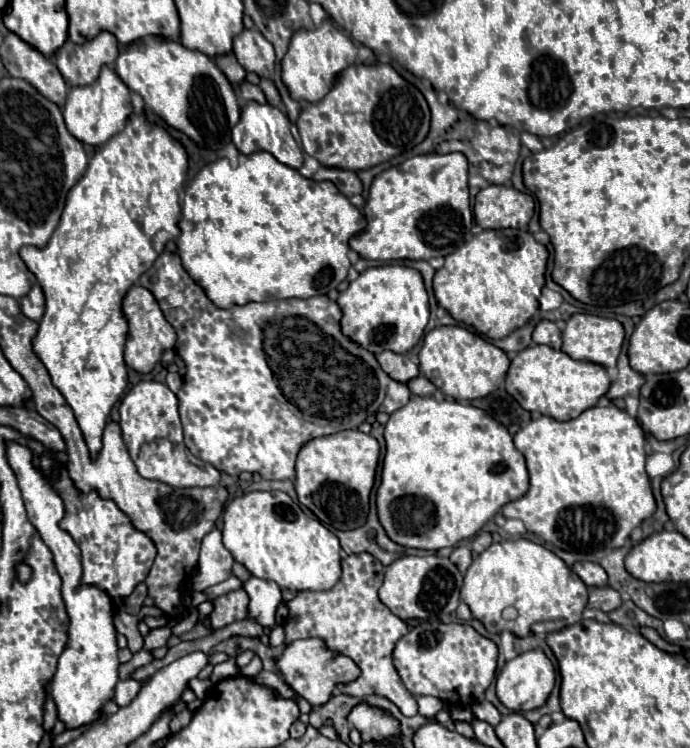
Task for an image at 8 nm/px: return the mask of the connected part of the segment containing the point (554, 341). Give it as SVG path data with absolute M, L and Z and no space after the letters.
M541 321L533 331L533 341L561 349L561 331L553 321Z

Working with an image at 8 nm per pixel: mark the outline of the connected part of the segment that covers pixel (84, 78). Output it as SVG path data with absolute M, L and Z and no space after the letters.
M111 33L97 35L91 43L75 45L67 41L55 53L53 61L71 87L83 87L95 83L105 63L115 63L119 55L117 39Z

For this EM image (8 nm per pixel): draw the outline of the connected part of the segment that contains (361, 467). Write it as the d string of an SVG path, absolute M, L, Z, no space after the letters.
M353 429L313 439L297 455L297 497L325 527L337 531L357 529L367 523L369 495L375 485L377 465L379 443L367 433Z

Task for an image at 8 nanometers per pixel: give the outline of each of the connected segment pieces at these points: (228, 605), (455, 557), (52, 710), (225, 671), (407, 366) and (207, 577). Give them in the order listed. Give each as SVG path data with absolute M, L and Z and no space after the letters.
M239 589L220 596L213 601L213 607L213 630L241 621L247 615L247 593Z
M465 545L455 547L449 559L459 567L459 571L461 571L461 573L465 573L465 571L467 571L467 567L471 565L471 549L469 549L469 547L465 547Z
M47 695L47 699L45 699L45 703L43 703L43 727L47 729L47 731L51 731L53 729L53 723L57 721L57 707L55 707L55 703L53 703L53 699Z
M229 659L229 661L225 661L225 663L219 663L219 665L215 665L215 669L213 669L213 673L211 673L211 681L213 683L219 683L219 681L223 681L223 679L227 679L227 677L233 677L233 675L237 675L237 667L235 667L235 659Z
M383 351L377 355L377 361L381 363L383 371L387 371L387 375L391 375L395 381L401 381L401 383L407 383L409 379L419 375L419 366L407 355Z
M215 529L203 539L199 567L197 567L197 575L193 577L193 583L217 585L231 575L231 565L233 565L233 557L221 543L221 531Z

